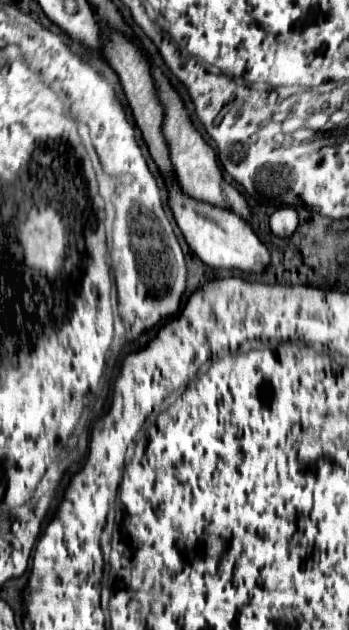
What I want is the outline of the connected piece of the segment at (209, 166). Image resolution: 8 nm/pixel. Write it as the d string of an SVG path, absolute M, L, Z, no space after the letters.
M152 68L152 76L154 76L156 86L158 86L158 96L160 96L162 104L164 104L164 112L166 112L166 116L164 116L164 136L168 138L168 146L172 148L172 164L174 164L180 188L188 196L192 196L194 200L206 202L206 204L212 204L212 206L224 208L224 210L228 208L228 210L236 212L238 216L242 216L248 224L252 224L252 216L250 216L250 208L248 208L246 198L222 178L222 172L220 172L220 168L216 164L214 150L202 140L200 132L192 126L180 96L172 90L170 82L166 80L166 76L158 68Z

